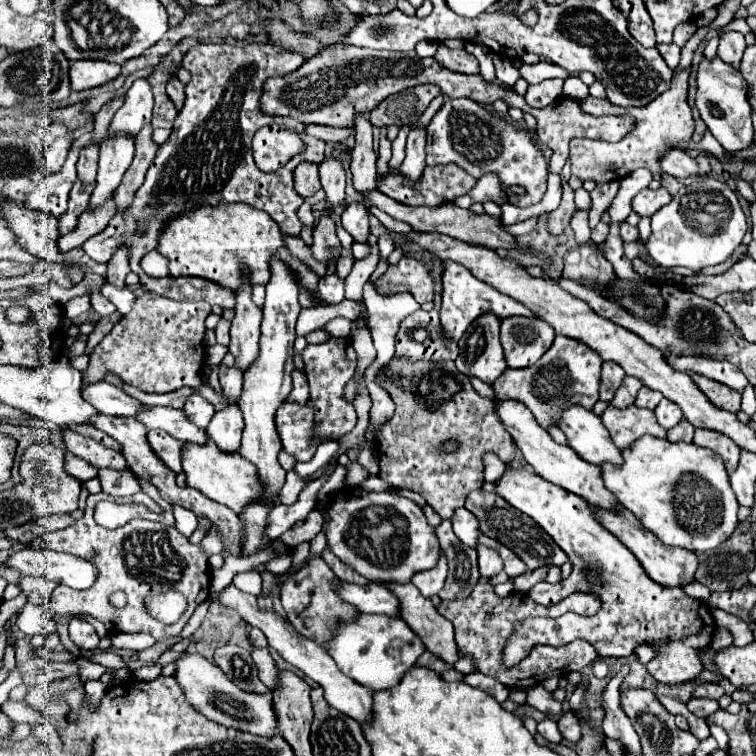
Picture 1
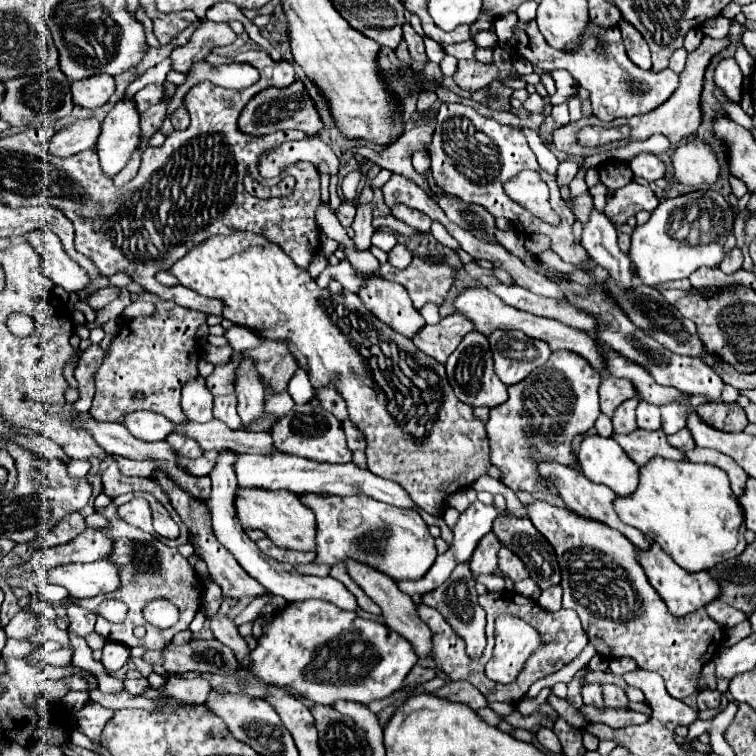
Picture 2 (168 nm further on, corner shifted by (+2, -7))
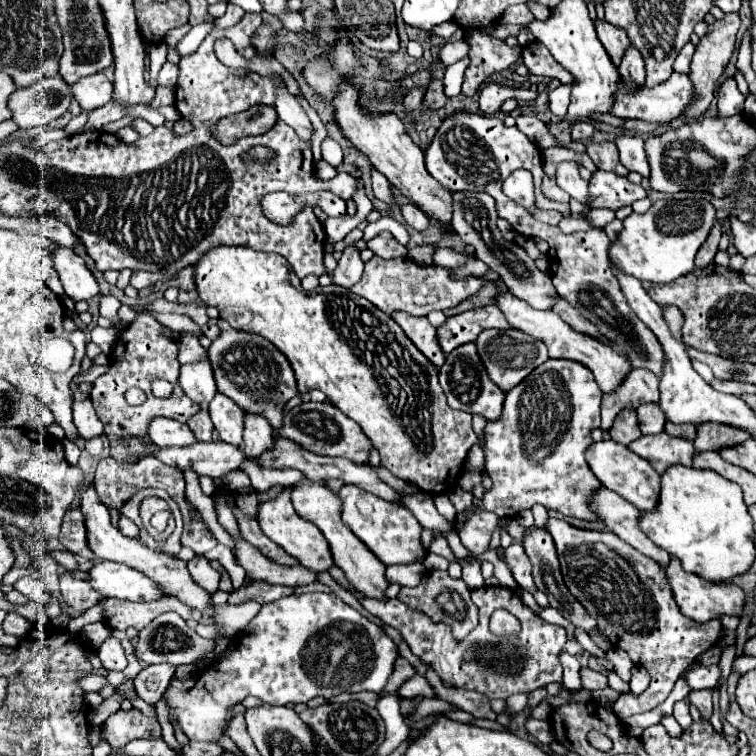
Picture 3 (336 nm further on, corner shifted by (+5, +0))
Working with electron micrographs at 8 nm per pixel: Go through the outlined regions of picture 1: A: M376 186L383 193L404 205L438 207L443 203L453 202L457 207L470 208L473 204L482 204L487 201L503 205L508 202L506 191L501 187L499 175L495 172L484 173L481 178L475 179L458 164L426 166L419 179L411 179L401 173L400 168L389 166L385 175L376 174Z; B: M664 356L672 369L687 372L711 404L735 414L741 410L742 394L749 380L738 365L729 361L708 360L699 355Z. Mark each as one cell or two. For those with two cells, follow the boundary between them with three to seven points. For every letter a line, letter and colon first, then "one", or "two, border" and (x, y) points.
A: two, border (478, 180), (467, 192), (456, 196), (451, 201)
B: two, border (687, 372), (691, 370), (718, 380), (741, 394)

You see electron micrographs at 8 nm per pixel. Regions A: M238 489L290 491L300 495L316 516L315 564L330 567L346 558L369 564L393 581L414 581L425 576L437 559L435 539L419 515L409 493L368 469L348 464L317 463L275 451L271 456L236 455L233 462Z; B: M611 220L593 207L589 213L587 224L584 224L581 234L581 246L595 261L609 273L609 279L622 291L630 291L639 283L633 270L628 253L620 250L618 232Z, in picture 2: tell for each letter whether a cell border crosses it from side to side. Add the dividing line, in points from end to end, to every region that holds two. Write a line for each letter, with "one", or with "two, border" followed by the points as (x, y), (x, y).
A: two, border (301, 496), (308, 492), (343, 495), (360, 493), (381, 502), (414, 511)
B: one

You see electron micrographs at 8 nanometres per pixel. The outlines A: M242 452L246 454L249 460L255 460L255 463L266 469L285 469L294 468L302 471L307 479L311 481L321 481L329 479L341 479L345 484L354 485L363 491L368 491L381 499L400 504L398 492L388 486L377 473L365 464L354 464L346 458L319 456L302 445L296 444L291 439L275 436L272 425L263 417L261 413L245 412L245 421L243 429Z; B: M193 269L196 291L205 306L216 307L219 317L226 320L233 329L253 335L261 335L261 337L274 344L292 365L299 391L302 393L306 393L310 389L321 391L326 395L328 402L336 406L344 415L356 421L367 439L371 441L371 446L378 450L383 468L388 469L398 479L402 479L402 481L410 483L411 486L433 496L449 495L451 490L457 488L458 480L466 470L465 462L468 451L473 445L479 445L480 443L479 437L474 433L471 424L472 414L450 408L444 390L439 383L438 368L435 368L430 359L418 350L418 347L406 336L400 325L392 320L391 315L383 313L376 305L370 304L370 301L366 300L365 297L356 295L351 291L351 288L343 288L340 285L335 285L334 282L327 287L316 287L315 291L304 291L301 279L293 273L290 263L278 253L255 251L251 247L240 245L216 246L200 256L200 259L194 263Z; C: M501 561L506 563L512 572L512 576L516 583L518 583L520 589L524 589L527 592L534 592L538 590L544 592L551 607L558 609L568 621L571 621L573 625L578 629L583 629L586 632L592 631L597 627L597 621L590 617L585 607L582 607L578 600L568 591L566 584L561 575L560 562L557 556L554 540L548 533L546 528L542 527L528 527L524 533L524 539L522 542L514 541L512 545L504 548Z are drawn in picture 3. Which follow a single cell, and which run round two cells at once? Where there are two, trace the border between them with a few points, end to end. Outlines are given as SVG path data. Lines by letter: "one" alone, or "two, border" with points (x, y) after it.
A: two, border (274, 435), (272, 445), (254, 459)
B: one
C: two, border (521, 542), (523, 551), (531, 565), (531, 577), (536, 587)

